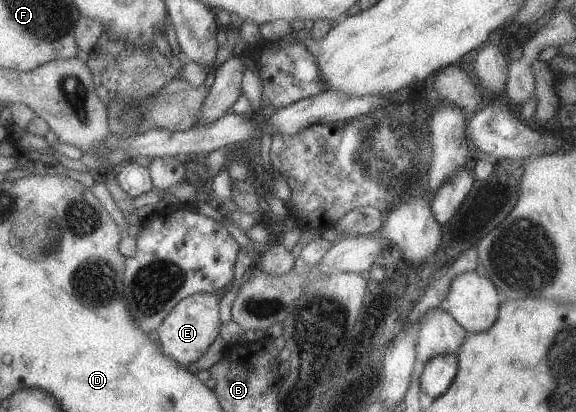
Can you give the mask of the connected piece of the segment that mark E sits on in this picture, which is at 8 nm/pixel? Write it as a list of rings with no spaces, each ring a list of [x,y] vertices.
[[[193,294],[183,298],[156,330],[163,354],[181,367],[197,362],[219,335],[219,302],[218,294]]]

